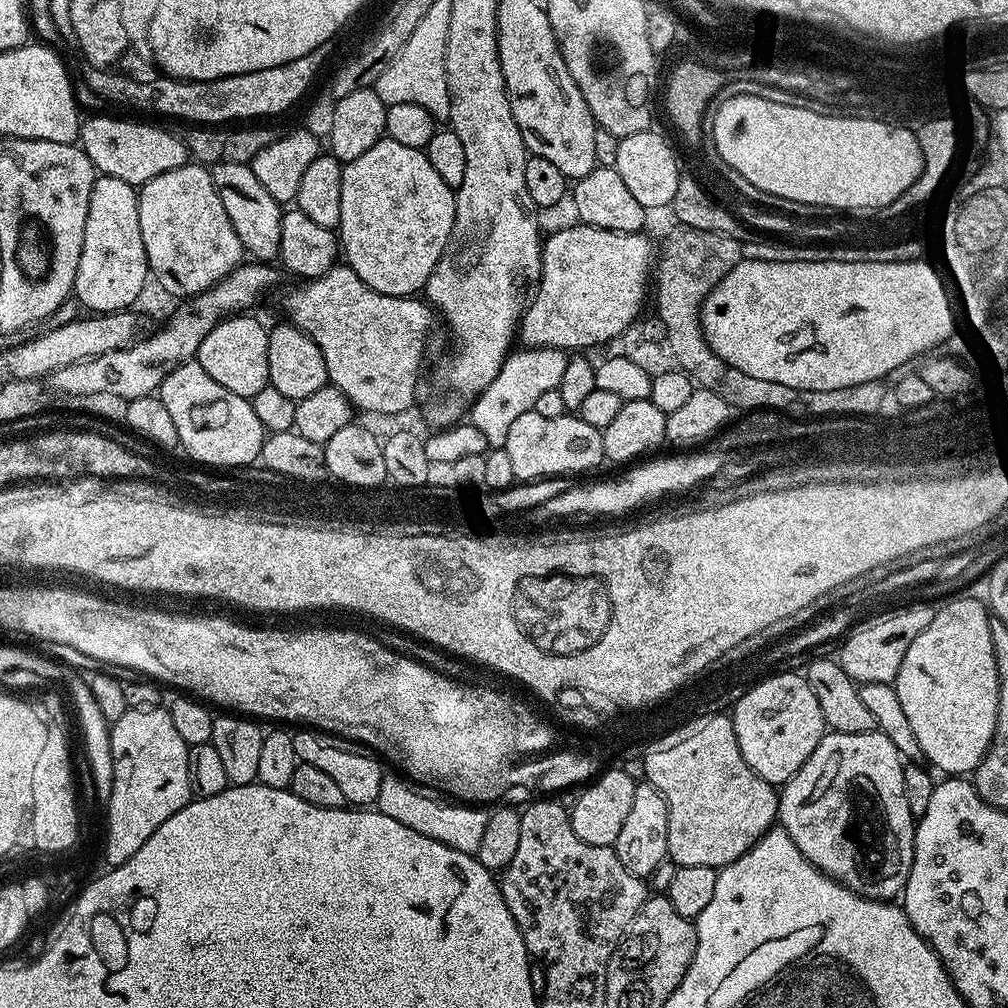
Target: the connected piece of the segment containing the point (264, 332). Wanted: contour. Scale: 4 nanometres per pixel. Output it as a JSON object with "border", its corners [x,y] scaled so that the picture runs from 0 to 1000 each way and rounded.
{"border":[[[250,312],[227,313],[220,316],[217,321],[212,322],[211,326],[200,335],[198,346],[195,347],[193,352],[193,360],[198,361],[200,367],[204,367],[204,371],[208,371],[208,375],[212,375],[212,379],[216,379],[216,383],[224,383],[224,387],[228,387],[228,391],[249,395],[252,391],[256,391],[256,387],[267,384],[266,330],[267,326],[261,325],[250,314]]]}

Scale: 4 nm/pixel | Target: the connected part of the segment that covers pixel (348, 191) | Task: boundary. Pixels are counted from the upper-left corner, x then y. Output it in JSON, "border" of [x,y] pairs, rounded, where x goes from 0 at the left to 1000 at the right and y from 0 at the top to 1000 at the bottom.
{"border":[[[378,137],[371,145],[367,145],[367,149],[363,149],[363,153],[355,153],[355,157],[344,160],[340,164],[340,169],[339,216],[335,227],[335,237],[340,257],[345,265],[351,268],[351,272],[355,272],[355,276],[359,276],[359,280],[363,280],[363,284],[367,284],[373,290],[387,292],[388,294],[412,295],[420,287],[421,281],[425,279],[427,272],[431,268],[431,264],[436,260],[437,253],[440,251],[441,246],[444,244],[444,237],[450,224],[450,208],[452,207],[450,188],[442,185],[442,181],[438,181],[438,175],[432,171],[431,165],[427,165],[424,150],[408,147],[407,145],[399,145],[399,141],[391,141],[384,137]]]}

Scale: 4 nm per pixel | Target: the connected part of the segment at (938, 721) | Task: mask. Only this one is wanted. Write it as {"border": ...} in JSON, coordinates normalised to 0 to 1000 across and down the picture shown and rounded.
{"border":[[[956,591],[953,595],[932,600],[923,621],[903,637],[903,645],[899,645],[899,653],[895,653],[887,682],[891,696],[895,696],[895,705],[907,723],[907,732],[911,732],[916,753],[926,763],[934,762],[937,768],[967,767],[982,740],[990,712],[990,665],[986,661],[982,607],[977,596]]]}

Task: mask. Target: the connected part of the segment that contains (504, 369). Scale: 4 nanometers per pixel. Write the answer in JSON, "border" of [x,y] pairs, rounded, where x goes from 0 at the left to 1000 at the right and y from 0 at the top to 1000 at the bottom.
{"border":[[[521,345],[505,348],[500,362],[494,367],[490,379],[478,387],[466,406],[466,420],[484,436],[485,445],[500,444],[502,431],[506,431],[506,423],[518,411],[528,408],[530,399],[534,399],[542,387],[555,385],[558,379],[558,367],[562,367],[564,354],[558,345]]]}

